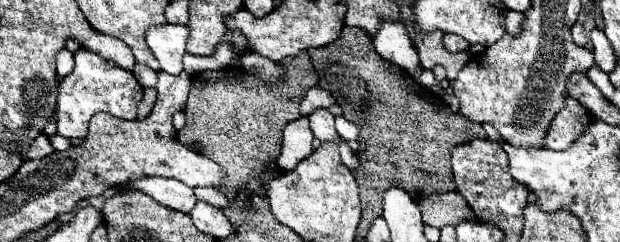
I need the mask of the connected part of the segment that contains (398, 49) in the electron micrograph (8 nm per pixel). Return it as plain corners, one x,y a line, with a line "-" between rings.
384,21
378,35
372,41
382,59
402,67
420,86
430,90
434,88
434,74
432,70
424,69
420,65
418,53
410,43
410,37
402,23

